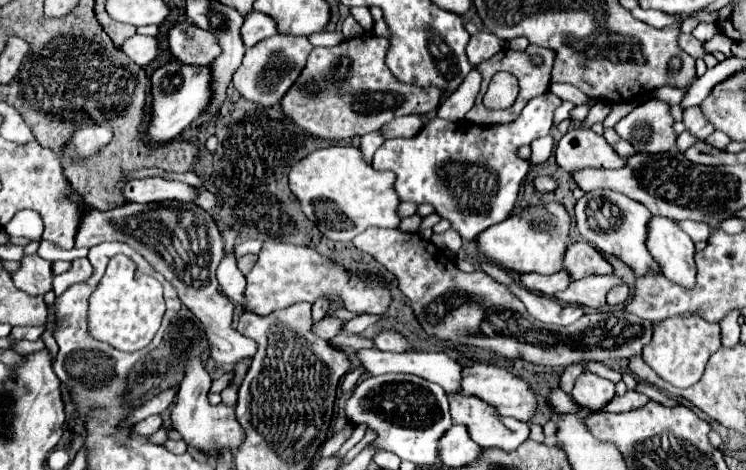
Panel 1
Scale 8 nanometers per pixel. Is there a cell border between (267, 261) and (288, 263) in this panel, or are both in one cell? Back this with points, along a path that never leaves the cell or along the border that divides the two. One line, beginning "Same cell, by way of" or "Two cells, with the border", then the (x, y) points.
Same cell, by way of (277, 257)

